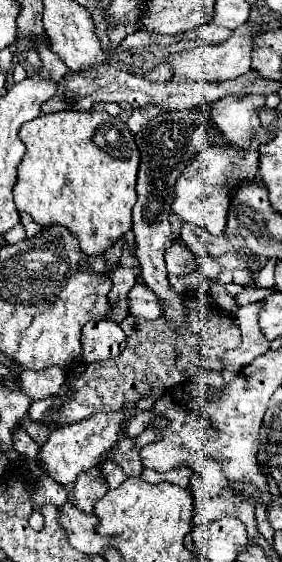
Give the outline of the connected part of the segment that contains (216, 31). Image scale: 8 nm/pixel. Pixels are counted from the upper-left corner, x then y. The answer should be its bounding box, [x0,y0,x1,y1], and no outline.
[192,22,232,44]

